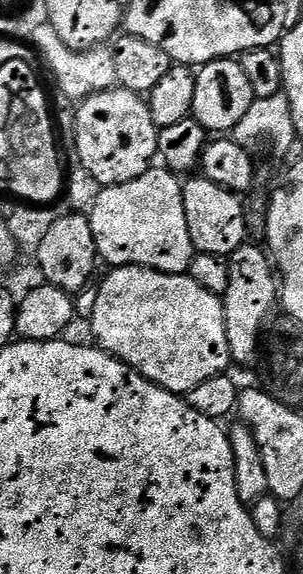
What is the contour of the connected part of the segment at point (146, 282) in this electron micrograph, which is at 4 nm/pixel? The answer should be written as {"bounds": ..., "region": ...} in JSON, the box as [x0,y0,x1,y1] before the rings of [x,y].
{"bounds":[90,267,231,397],"region":[[[115,267],[109,273],[111,275],[98,287],[94,312],[90,315],[90,327],[101,350],[137,369],[157,387],[183,397],[196,389],[196,385],[208,381],[208,377],[221,375],[229,368],[226,366],[231,366],[224,309],[219,296],[208,293],[208,289],[201,287],[189,274],[166,275],[151,267]]]}

